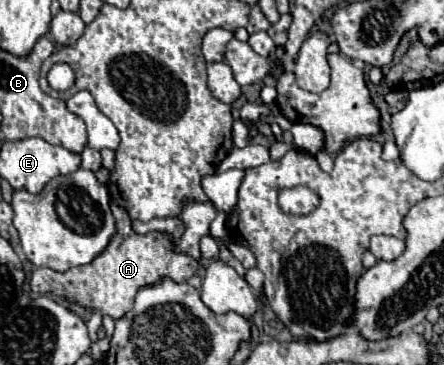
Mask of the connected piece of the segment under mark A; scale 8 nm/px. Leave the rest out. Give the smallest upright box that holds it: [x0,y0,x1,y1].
[29,202,199,320]

